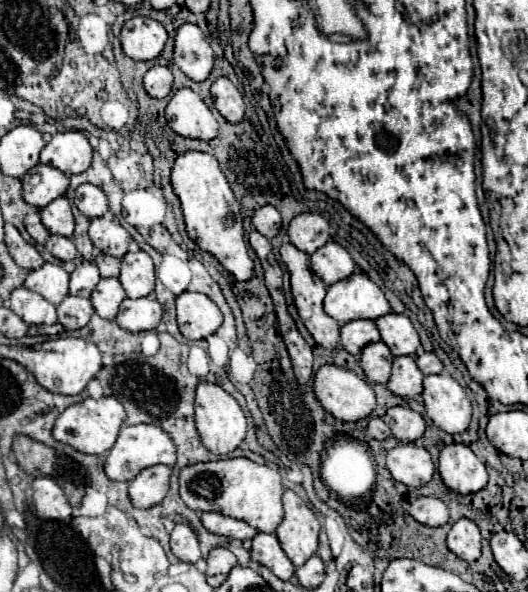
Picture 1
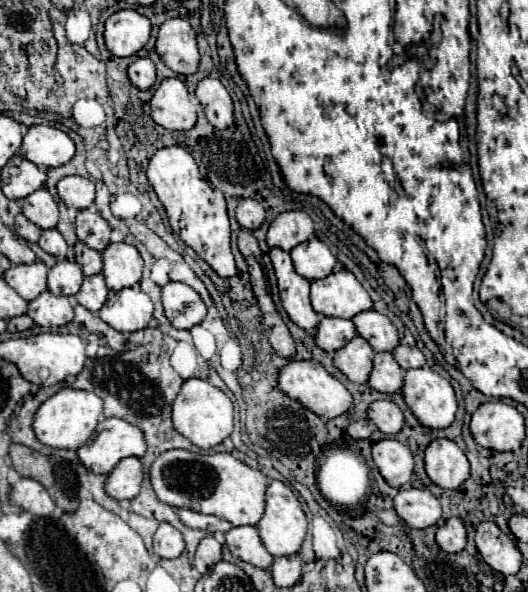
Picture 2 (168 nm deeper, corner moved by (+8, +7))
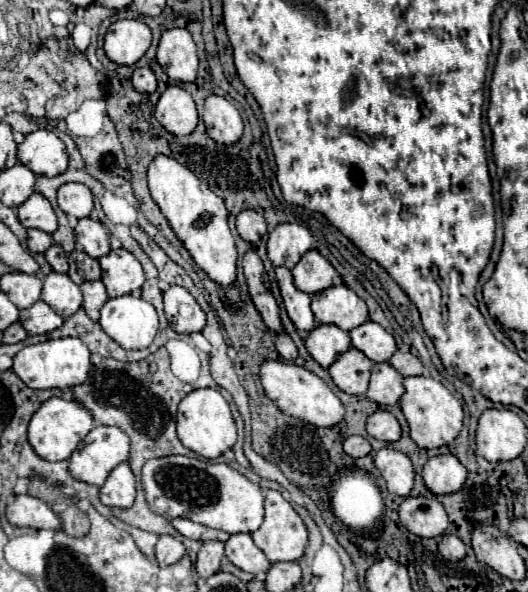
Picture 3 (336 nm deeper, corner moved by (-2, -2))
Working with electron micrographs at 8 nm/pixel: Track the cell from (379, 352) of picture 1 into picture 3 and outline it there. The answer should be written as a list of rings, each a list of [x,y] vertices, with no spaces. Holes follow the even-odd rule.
[[[348,349],[342,353],[328,369],[334,385],[350,395],[364,395],[368,389],[368,375],[372,369],[372,361],[356,349]]]

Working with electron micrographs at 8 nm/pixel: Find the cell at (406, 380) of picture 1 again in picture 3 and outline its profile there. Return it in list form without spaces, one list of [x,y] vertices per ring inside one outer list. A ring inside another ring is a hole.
[[[376,363],[370,371],[370,385],[366,397],[380,405],[396,405],[402,393],[402,375],[388,363]]]

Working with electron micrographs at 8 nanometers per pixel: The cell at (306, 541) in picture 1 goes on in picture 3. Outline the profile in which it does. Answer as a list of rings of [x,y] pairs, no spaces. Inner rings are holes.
[[[266,491],[266,495],[264,495],[264,523],[252,533],[252,541],[268,557],[270,563],[298,561],[304,555],[304,549],[308,545],[308,531],[300,519],[300,515],[292,509],[292,505],[278,491]]]

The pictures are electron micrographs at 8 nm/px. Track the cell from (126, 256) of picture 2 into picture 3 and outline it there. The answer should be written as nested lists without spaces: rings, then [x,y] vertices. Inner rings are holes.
[[[126,249],[110,251],[98,259],[102,269],[102,283],[108,297],[120,297],[140,291],[144,283],[144,271],[140,261]]]

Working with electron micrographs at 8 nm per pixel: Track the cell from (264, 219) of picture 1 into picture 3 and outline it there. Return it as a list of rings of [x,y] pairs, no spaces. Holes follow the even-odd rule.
[[[248,209],[238,213],[236,217],[236,231],[238,235],[248,241],[248,243],[256,243],[264,233],[266,233],[266,221],[260,213]]]

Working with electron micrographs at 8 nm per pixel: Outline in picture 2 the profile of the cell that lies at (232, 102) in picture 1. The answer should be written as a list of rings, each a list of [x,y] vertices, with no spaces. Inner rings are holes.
[[[204,78],[196,86],[196,96],[204,108],[208,122],[216,128],[226,128],[234,124],[232,98],[218,78]]]

